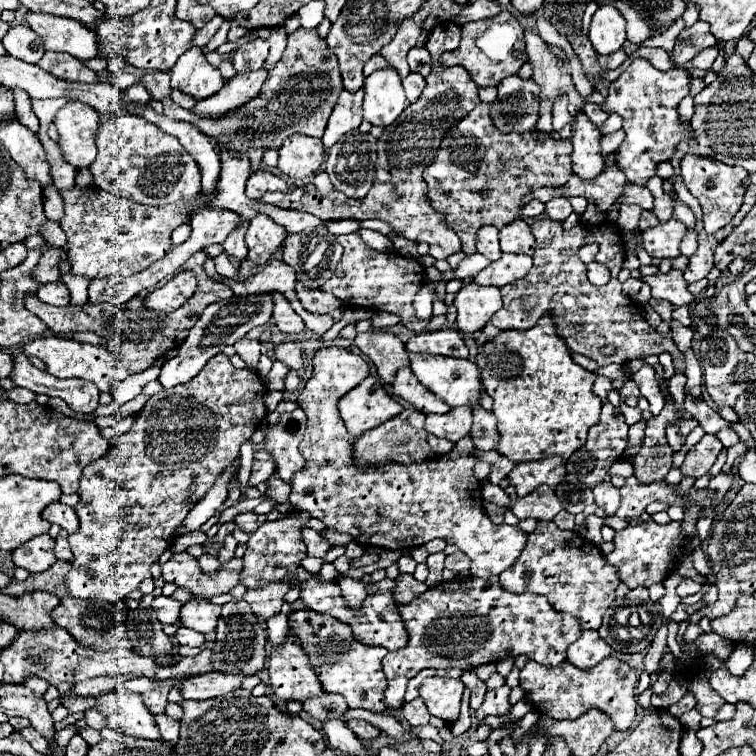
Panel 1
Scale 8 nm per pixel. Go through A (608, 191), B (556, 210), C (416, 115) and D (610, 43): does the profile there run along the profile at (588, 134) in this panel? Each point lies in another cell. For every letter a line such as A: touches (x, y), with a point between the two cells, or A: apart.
A: touches (587, 179)
B: apart
C: apart
D: apart

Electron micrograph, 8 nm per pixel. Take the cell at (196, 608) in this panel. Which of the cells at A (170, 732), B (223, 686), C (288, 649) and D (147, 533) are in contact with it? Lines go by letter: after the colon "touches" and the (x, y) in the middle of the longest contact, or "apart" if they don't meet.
A: apart
B: apart
C: apart
D: apart

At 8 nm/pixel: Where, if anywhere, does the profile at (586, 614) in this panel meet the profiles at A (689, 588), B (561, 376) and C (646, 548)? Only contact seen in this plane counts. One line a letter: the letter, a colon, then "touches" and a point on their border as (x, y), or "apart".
A: apart
B: apart
C: touches (614, 567)

